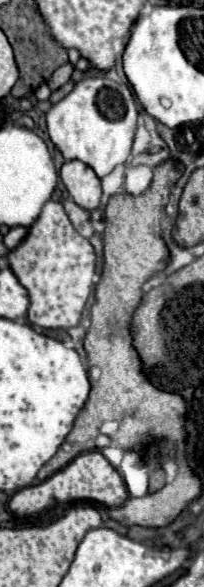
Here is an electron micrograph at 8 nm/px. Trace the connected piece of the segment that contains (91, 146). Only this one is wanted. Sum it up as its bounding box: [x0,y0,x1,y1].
[47,77,137,177]

